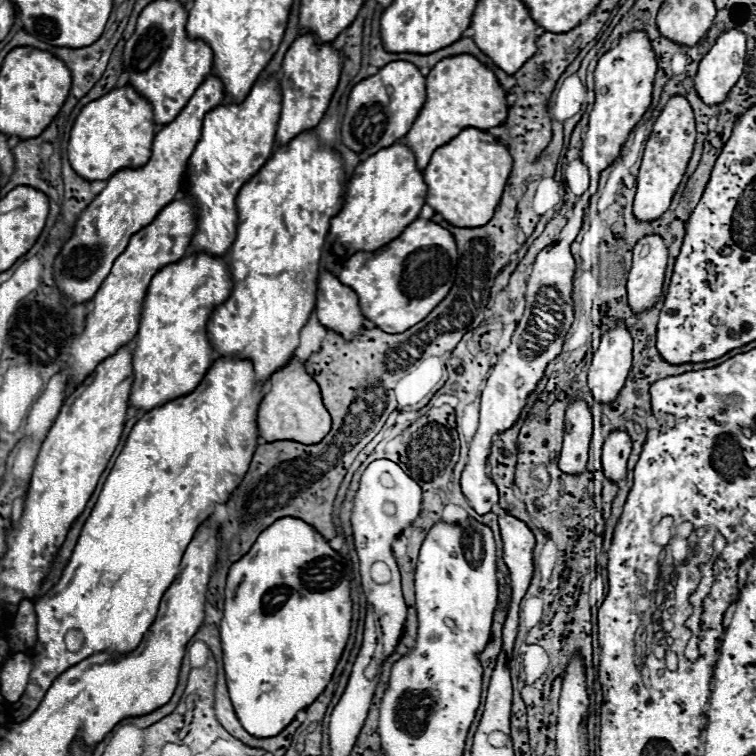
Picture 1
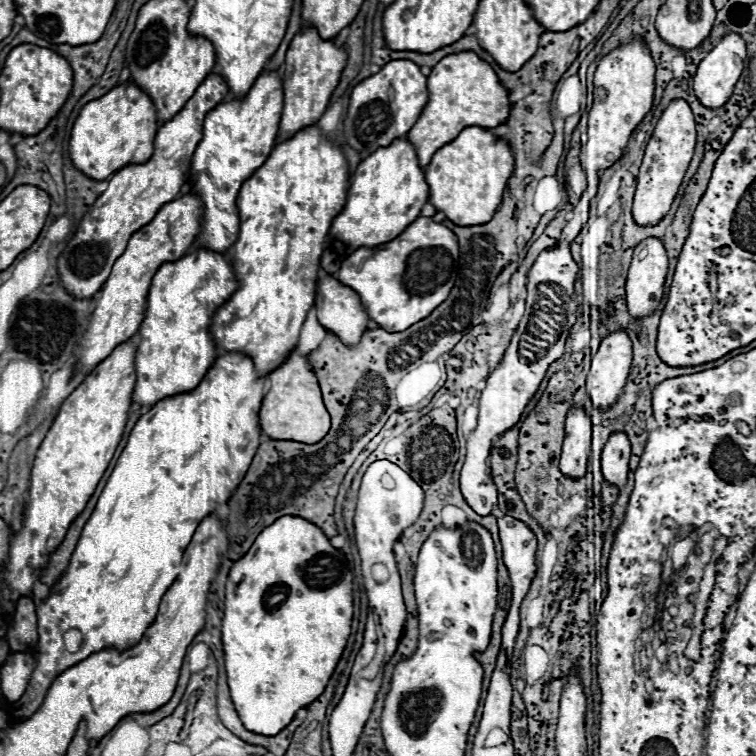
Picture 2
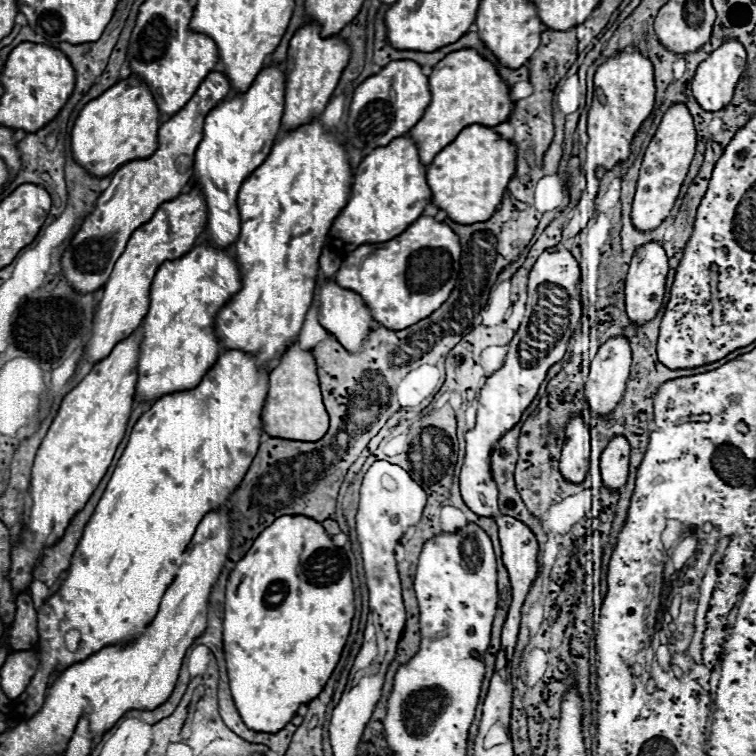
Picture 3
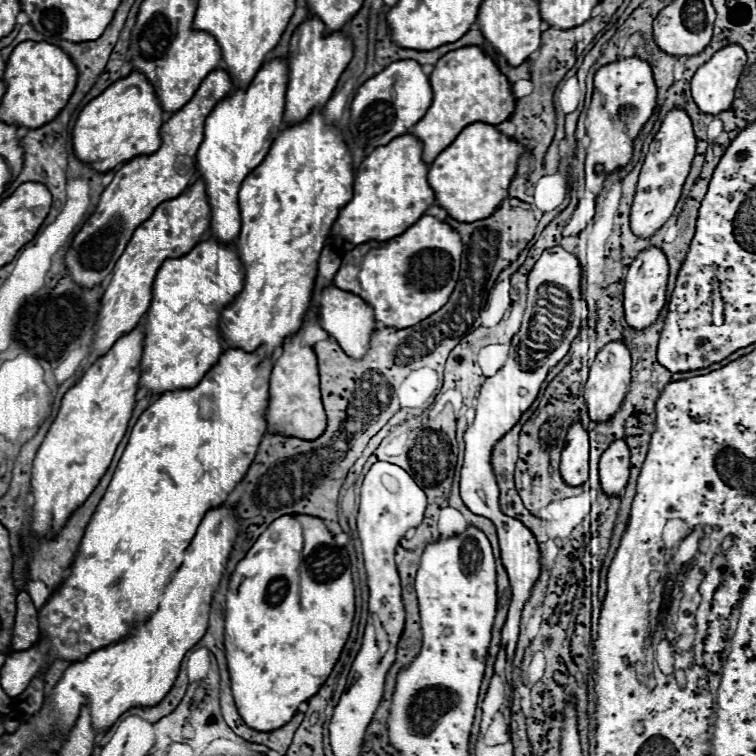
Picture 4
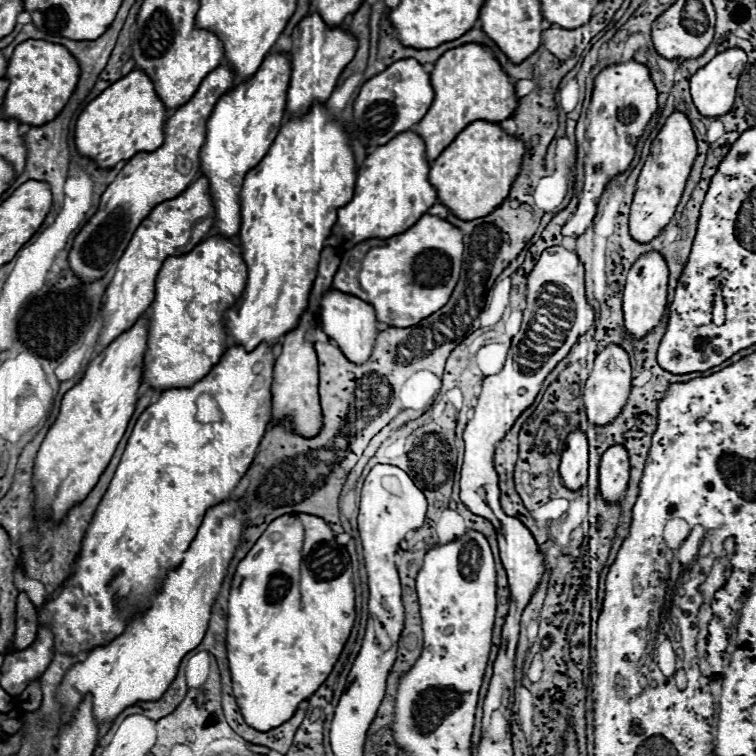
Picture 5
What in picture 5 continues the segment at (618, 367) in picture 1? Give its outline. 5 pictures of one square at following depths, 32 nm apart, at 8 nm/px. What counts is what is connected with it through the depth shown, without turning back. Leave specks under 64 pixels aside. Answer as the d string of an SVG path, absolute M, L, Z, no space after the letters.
M610 344L606 346L594 360L594 368L590 372L590 378L584 386L584 410L586 410L586 418L588 418L588 424L594 424L594 426L606 426L610 424L620 412L622 408L626 406L626 400L628 400L628 394L630 394L630 384L632 376L630 376L630 360L628 360L628 354L616 346L616 344Z

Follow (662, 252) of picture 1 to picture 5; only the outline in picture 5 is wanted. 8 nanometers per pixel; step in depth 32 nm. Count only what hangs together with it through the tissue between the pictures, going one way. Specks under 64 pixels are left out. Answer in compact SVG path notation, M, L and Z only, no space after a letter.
M648 252L630 268L624 288L624 324L626 324L626 332L632 338L644 338L660 324L668 304L666 296L668 296L666 262L658 252Z

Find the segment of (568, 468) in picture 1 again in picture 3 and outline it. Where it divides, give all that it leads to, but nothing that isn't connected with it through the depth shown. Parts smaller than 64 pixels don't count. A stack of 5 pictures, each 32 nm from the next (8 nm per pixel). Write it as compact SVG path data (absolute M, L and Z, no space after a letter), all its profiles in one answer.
M582 416L570 418L566 426L566 444L562 448L560 472L572 482L580 484L588 476L588 458L590 458L590 428Z

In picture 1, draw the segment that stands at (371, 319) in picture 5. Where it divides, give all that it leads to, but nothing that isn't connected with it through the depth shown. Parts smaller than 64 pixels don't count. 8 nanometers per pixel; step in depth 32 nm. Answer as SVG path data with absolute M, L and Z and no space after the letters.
M326 270L318 278L316 314L326 328L342 334L348 342L358 338L360 330L364 330L366 316L358 306L358 296Z

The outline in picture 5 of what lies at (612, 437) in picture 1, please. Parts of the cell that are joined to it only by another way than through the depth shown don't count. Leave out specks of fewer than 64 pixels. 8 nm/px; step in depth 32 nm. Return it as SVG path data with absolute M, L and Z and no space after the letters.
M610 446L600 460L600 492L610 504L624 500L628 486L628 452L624 446Z

